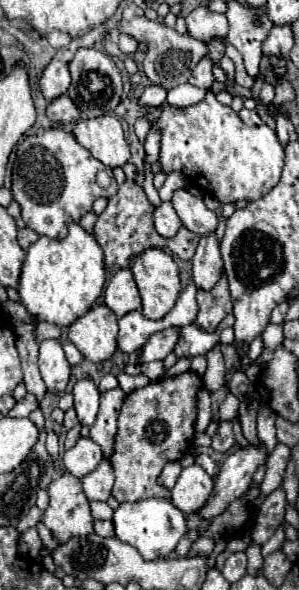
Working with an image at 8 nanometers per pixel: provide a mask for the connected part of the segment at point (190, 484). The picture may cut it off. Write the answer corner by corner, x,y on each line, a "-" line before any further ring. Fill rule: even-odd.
199,464
187,466
171,490
173,506
187,516
193,514
207,502
207,496
211,494
211,484
213,478

